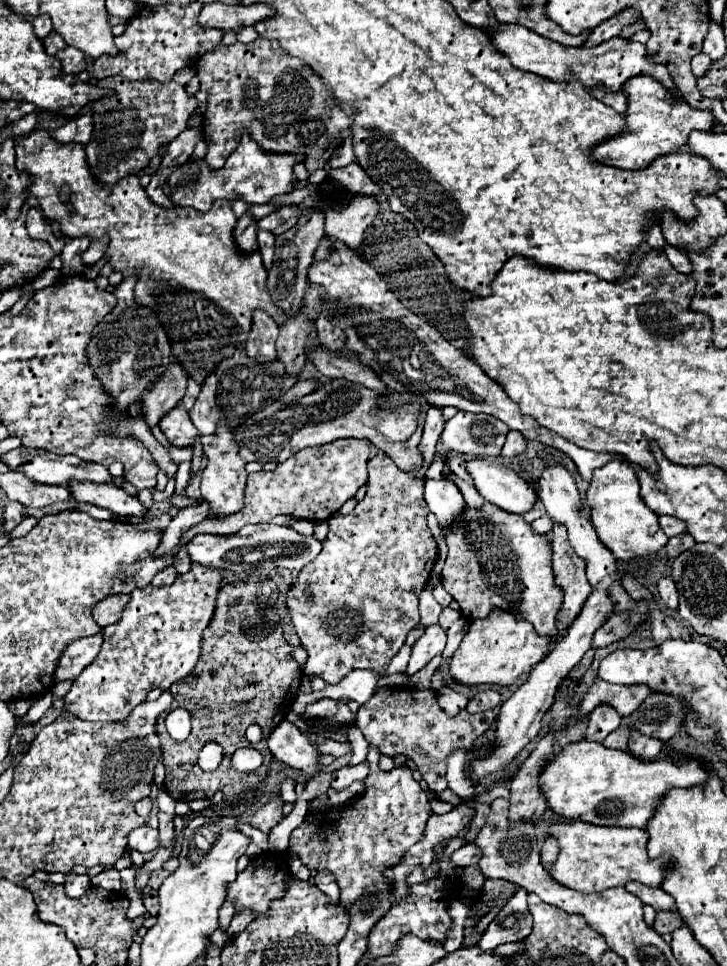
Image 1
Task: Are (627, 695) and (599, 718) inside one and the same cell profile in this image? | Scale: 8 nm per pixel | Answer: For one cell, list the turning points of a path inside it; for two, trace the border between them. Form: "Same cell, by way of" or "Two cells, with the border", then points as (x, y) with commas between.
Two cells, with the border (588, 716), (597, 706), (605, 703), (613, 706), (622, 717)

